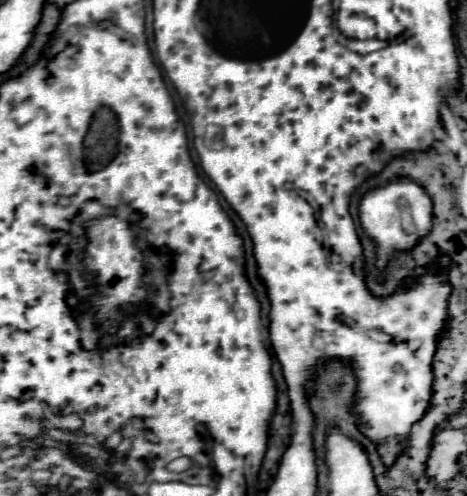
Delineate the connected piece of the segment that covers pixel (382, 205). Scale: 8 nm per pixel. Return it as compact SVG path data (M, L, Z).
M408 178L390 182L364 194L360 202L360 222L364 232L378 244L378 266L384 268L396 250L412 248L432 226L432 200L426 190Z

